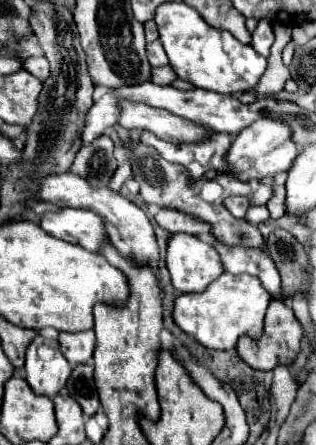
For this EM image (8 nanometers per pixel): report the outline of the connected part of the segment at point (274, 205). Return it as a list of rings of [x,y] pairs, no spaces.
[[[277,186],[275,188],[275,194],[267,202],[267,208],[271,212],[271,218],[281,218],[285,214],[285,208],[283,208],[283,186]]]

